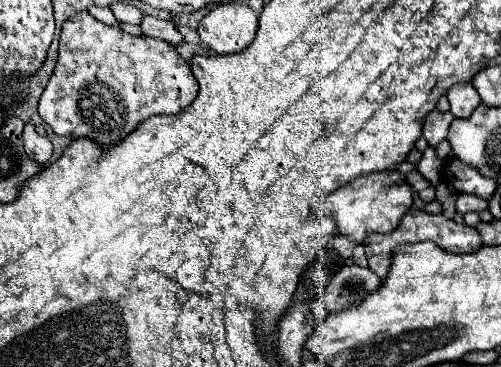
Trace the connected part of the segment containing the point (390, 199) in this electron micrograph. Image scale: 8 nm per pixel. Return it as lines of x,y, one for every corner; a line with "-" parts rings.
388,170
354,178
348,186
332,192
324,204
312,210
312,214
332,218
336,222
338,234
344,234
354,242
362,242
372,232
380,234
394,232
402,216
410,210
410,206
412,206
412,186
404,180
402,174

